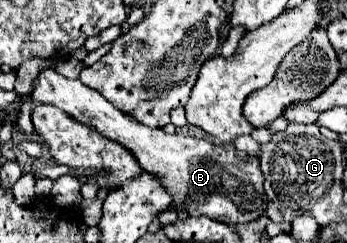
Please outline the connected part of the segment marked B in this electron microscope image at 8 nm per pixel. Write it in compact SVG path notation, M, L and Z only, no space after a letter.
M47 68L37 76L39 86L33 88L33 100L41 104L57 106L73 120L97 130L103 138L113 140L127 148L139 162L139 166L155 176L161 186L173 196L173 206L183 208L189 216L209 216L223 224L245 224L257 220L267 210L267 196L263 190L263 174L259 170L259 158L251 158L245 152L237 152L233 146L211 144L203 138L165 134L163 130L149 128L121 110L109 100L99 96L93 88L77 80L69 80L55 70Z

